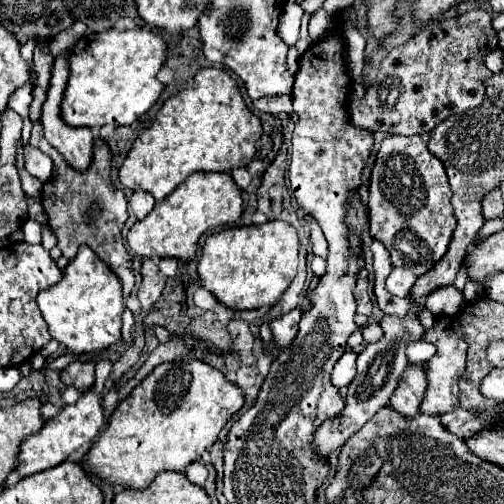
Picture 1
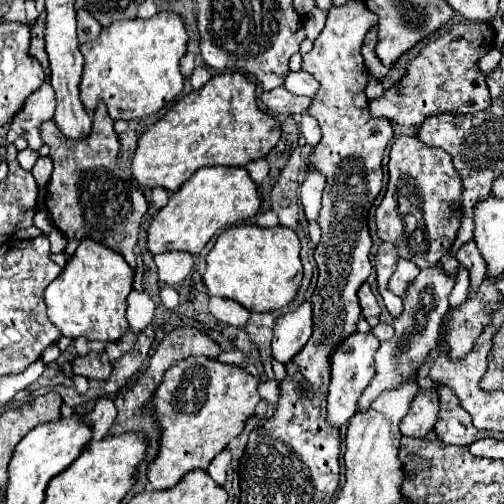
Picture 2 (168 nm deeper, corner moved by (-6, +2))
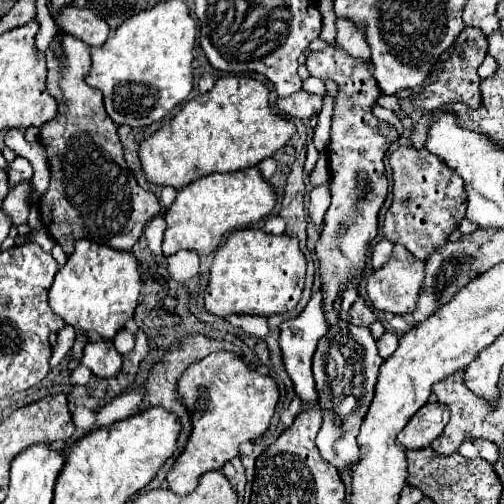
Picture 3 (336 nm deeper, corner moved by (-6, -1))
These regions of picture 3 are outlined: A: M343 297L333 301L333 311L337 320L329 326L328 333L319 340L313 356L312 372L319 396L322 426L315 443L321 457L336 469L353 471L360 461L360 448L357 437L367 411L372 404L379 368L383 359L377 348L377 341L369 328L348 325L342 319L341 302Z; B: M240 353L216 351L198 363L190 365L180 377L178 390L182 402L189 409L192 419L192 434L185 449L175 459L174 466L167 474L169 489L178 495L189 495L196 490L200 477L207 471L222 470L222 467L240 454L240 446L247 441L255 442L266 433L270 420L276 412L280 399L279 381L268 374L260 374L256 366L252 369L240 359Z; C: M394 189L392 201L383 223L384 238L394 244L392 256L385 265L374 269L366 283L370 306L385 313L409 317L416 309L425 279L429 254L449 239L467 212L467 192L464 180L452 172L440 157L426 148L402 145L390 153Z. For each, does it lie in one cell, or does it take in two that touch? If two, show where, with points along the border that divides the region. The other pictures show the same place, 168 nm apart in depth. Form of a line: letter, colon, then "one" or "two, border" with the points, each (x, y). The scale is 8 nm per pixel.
A: one
B: one
C: two, border (394, 244), (400, 242), (415, 256), (425, 260)

